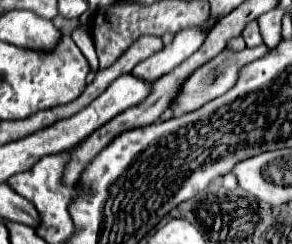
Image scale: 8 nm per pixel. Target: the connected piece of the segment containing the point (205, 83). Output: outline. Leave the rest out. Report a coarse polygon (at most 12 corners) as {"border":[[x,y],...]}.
{"border":[[221,57],[203,65],[171,105],[175,115],[229,91],[237,69],[257,57]]}

